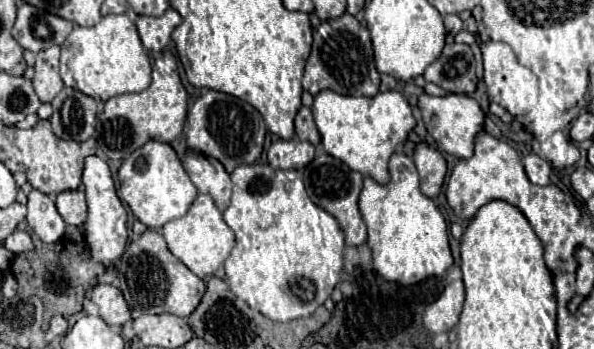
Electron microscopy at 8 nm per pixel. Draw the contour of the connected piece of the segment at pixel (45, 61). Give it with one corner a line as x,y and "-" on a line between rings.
51,46
37,54
33,88
41,102
51,102
63,88
59,76
59,54
61,54
59,46

